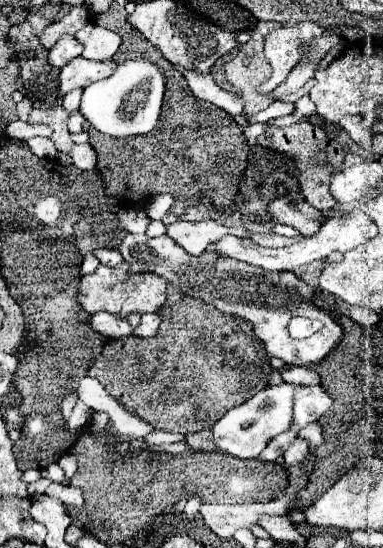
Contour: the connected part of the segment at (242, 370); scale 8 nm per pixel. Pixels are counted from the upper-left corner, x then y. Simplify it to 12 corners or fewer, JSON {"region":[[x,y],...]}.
{"region":[[201,299],[87,375],[155,429],[213,427],[267,387],[249,323]]}

